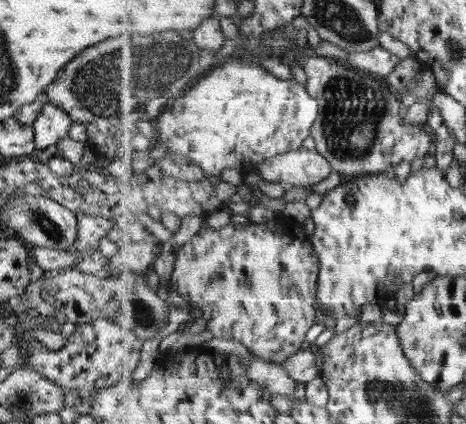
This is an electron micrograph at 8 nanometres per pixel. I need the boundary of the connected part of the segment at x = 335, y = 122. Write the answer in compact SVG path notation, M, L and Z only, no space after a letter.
M310 53L300 58L300 64L306 73L309 94L320 104L320 114L312 128L315 150L327 158L333 170L347 178L387 174L403 162L411 163L433 151L435 135L429 128L401 123L401 95L384 79Z

